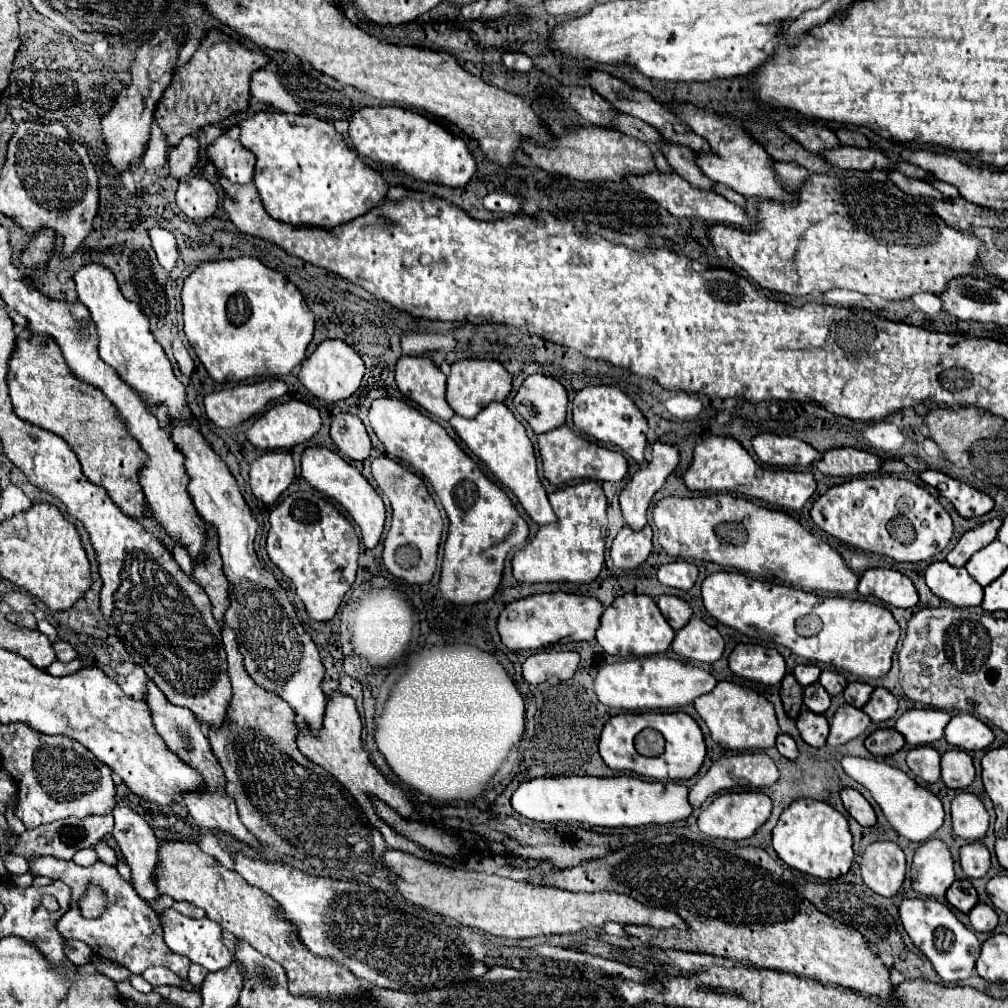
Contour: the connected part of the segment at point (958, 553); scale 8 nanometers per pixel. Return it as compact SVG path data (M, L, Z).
M990 519L984 525L970 529L968 533L964 533L960 537L956 547L948 553L946 561L954 567L962 567L976 551L980 551L982 547L986 547L988 543L992 543L996 539L996 533L998 533L1000 525L1002 525L1000 519Z

